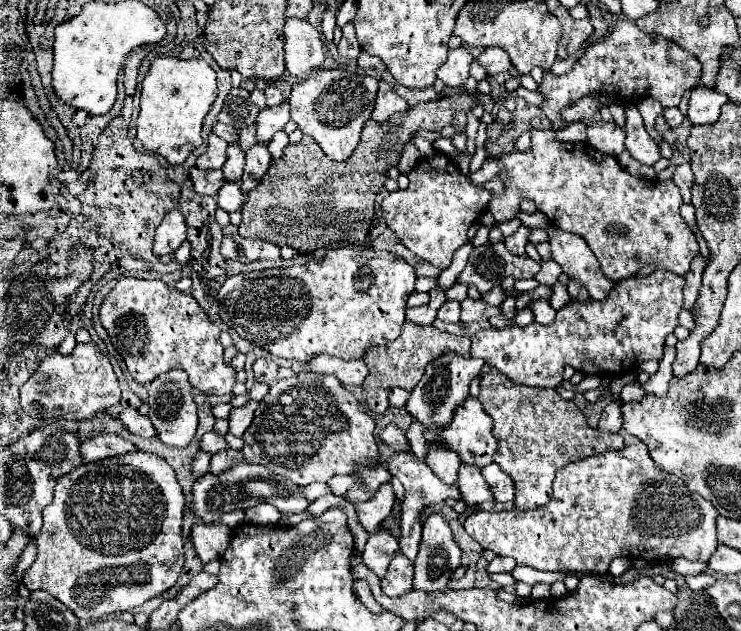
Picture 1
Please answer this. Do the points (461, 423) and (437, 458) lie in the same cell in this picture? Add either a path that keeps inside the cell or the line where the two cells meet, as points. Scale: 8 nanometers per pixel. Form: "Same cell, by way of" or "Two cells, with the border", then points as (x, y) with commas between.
Two cells, with the border (428, 444), (442, 445), (445, 449), (451, 450), (451, 453), (455, 453), (455, 455), (459, 457), (459, 463), (461, 463), (461, 465)

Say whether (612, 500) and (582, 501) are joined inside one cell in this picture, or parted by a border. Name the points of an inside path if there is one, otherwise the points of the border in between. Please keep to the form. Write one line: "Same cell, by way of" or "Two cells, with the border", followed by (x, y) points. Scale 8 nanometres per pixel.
Same cell, by way of (597, 497)

